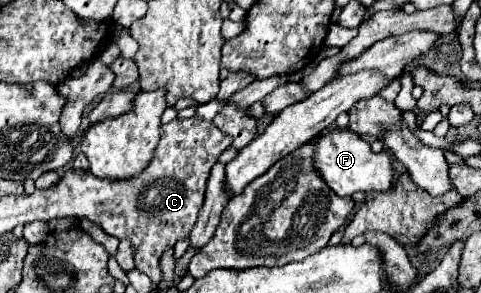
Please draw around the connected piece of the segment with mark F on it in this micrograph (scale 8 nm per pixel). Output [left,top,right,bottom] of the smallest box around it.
[314,129,394,195]

